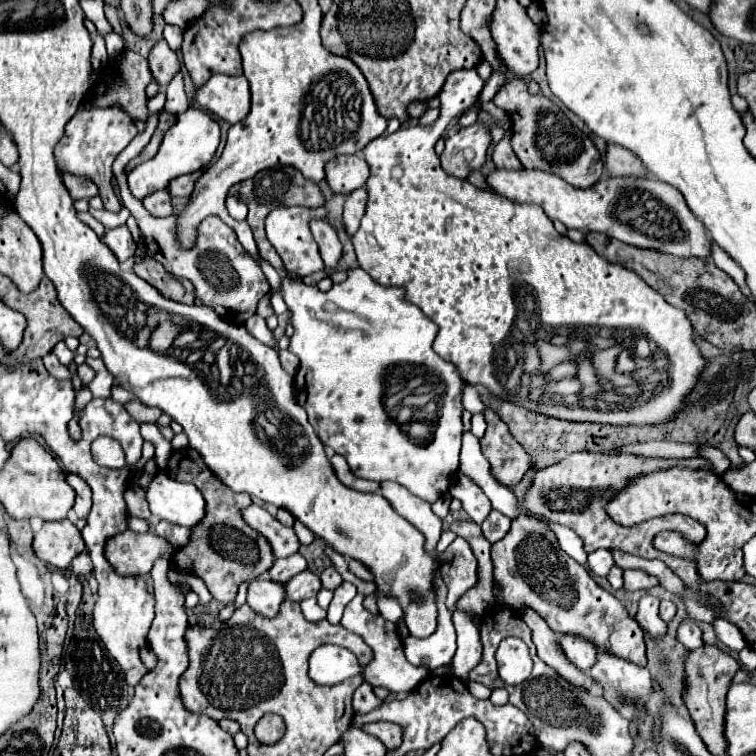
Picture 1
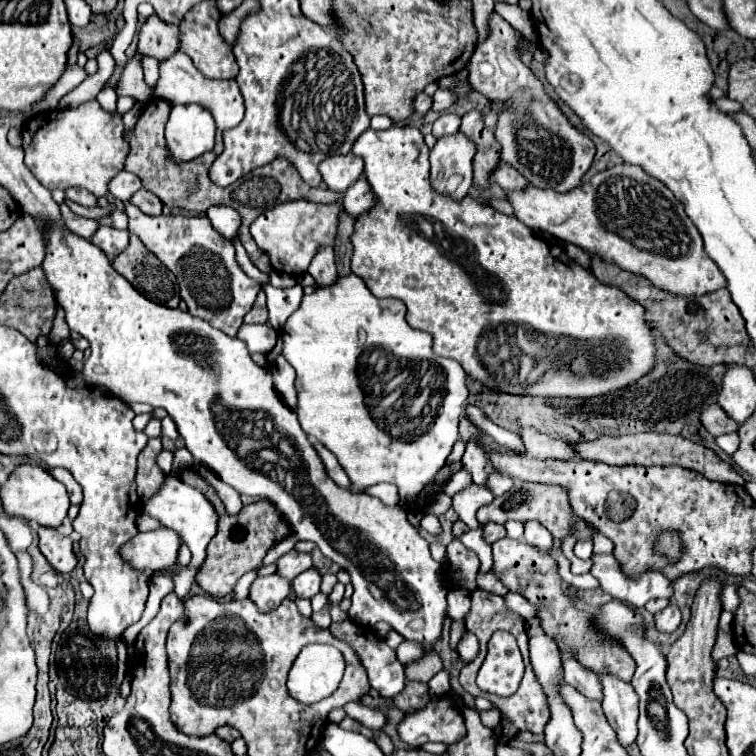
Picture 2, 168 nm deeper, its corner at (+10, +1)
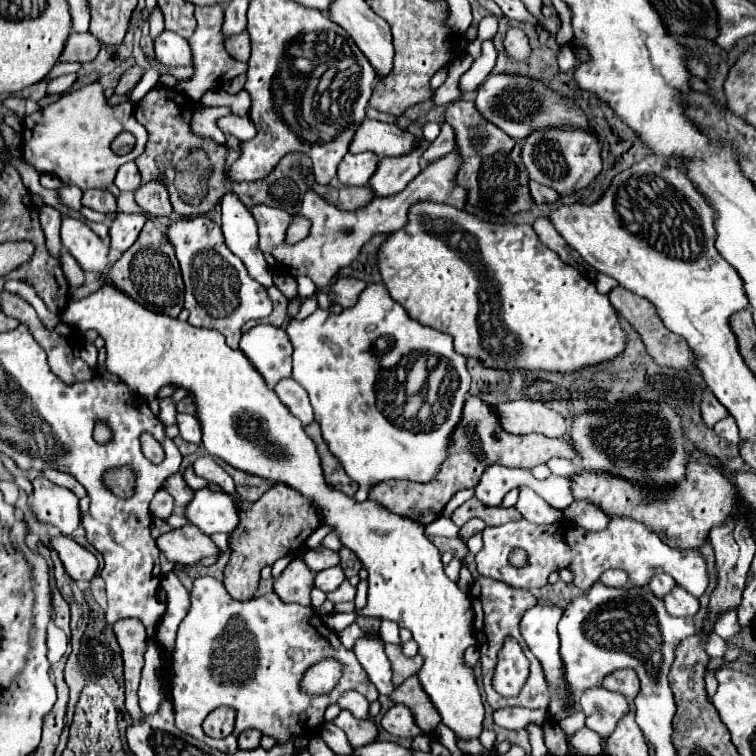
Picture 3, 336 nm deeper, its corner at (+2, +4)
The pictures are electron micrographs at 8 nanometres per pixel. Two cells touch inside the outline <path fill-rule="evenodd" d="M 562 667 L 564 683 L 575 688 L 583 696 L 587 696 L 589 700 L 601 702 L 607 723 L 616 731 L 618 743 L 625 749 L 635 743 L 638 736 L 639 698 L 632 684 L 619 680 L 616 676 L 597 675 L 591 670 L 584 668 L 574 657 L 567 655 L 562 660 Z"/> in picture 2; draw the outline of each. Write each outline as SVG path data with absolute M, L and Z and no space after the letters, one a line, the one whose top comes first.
M564 656L562 660L563 681L575 688L576 691L587 696L589 700L601 702L603 700L603 689L599 675L584 668L574 657Z
M599 675L604 698L602 709L607 723L616 731L618 743L625 749L635 743L638 736L638 695L632 684L611 675Z

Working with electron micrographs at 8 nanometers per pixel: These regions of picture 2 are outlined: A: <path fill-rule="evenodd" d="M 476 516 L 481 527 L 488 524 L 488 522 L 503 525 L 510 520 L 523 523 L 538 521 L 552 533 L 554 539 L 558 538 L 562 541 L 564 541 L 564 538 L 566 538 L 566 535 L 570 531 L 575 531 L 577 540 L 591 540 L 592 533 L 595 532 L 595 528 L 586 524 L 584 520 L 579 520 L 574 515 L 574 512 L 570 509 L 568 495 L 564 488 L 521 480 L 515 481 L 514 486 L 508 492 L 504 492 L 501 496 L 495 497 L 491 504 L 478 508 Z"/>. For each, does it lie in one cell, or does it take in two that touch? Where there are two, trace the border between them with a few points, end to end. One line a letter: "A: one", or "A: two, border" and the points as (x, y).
A: one

